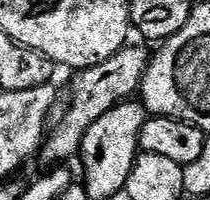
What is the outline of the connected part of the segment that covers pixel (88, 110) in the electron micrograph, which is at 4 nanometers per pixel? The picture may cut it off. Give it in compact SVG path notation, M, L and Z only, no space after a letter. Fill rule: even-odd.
M127 47L121 49L116 55L112 55L112 59L104 59L104 63L81 70L75 76L78 78L70 89L70 110L63 115L62 122L55 129L53 126L49 130L40 150L41 160L54 161L50 163L66 163L69 157L77 158L88 127L92 127L92 123L96 123L100 115L112 111L112 107L122 104L123 101L131 100L141 90L151 56L151 50Z

